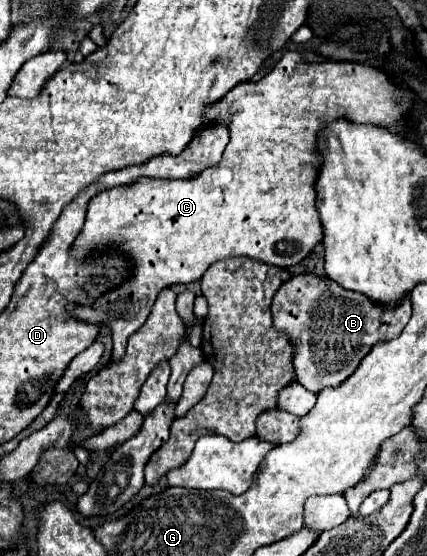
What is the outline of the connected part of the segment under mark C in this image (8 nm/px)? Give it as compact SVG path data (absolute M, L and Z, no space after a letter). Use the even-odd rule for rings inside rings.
M286 52L276 68L260 82L240 82L224 98L206 106L198 132L212 124L226 124L230 132L230 142L218 164L202 170L190 180L144 176L134 184L114 186L90 198L84 226L74 240L70 254L76 262L86 262L92 256L116 252L128 262L130 276L90 306L68 304L68 314L80 322L108 326L114 340L112 356L118 360L124 356L126 338L146 322L150 308L164 286L196 282L210 264L226 258L252 258L278 268L298 264L314 244L322 240L322 226L314 206L316 192L312 186L320 166L316 154L316 132L320 126L344 116L350 122L380 124L388 130L406 134L404 114L410 106L410 96L398 92L382 72L368 64L306 62L298 52Z

